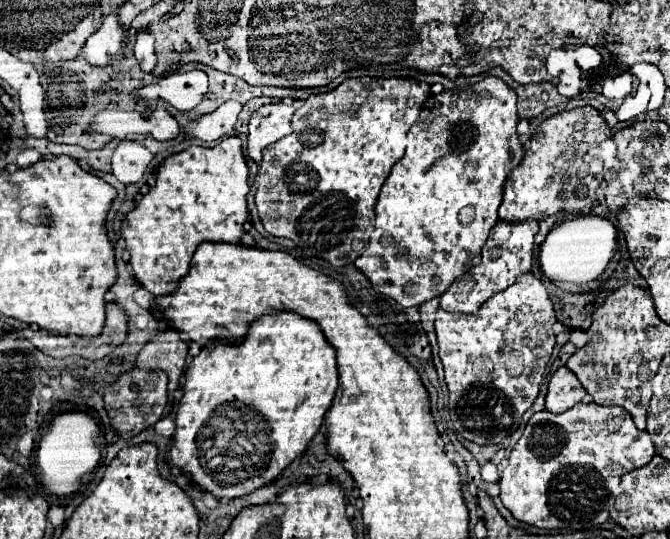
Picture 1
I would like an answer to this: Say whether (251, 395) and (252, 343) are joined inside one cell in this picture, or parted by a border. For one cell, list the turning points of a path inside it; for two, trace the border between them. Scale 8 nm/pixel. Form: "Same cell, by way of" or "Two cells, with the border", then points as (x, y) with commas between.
Same cell, by way of (255, 394), (260, 369)

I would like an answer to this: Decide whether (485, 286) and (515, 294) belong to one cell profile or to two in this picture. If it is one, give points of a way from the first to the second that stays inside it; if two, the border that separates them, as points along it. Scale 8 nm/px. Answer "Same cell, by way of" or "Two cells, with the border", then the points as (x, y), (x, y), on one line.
Two cells, with the border (440, 306), (456, 313), (470, 314), (478, 312), (481, 304), (484, 304), (492, 295), (513, 285), (523, 274), (531, 272)

